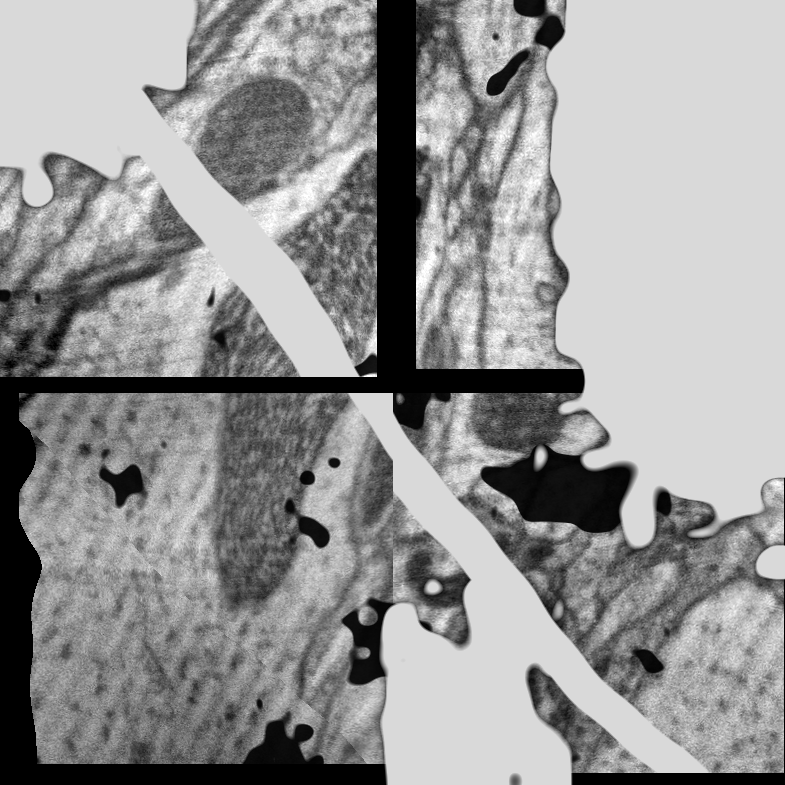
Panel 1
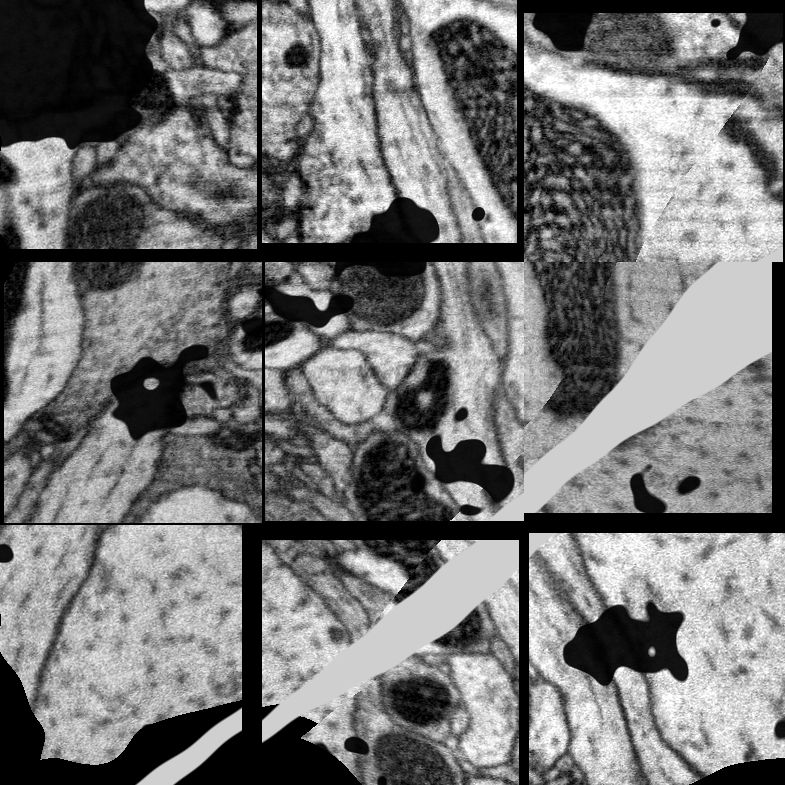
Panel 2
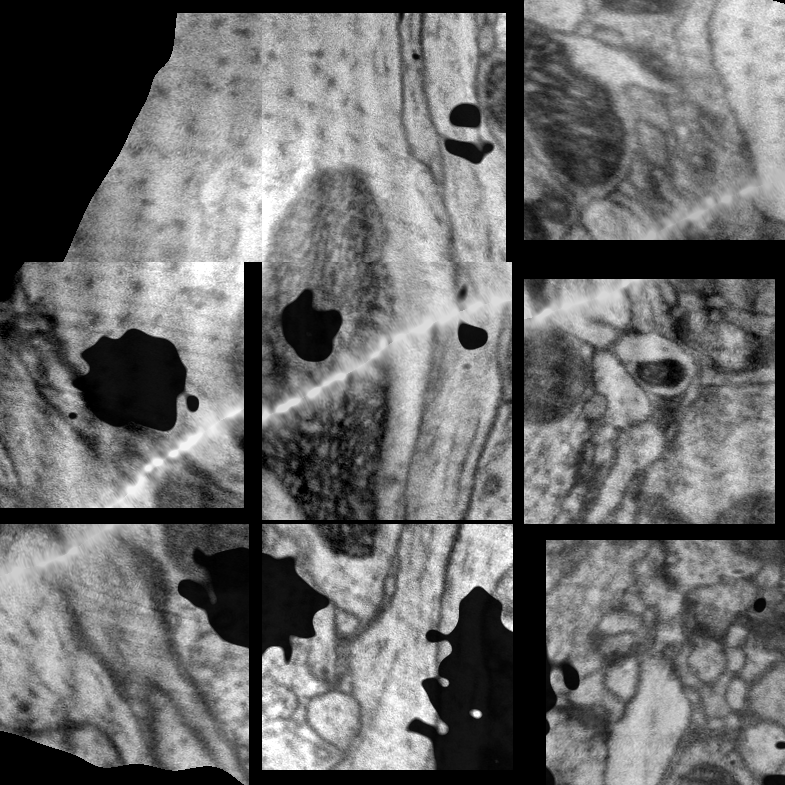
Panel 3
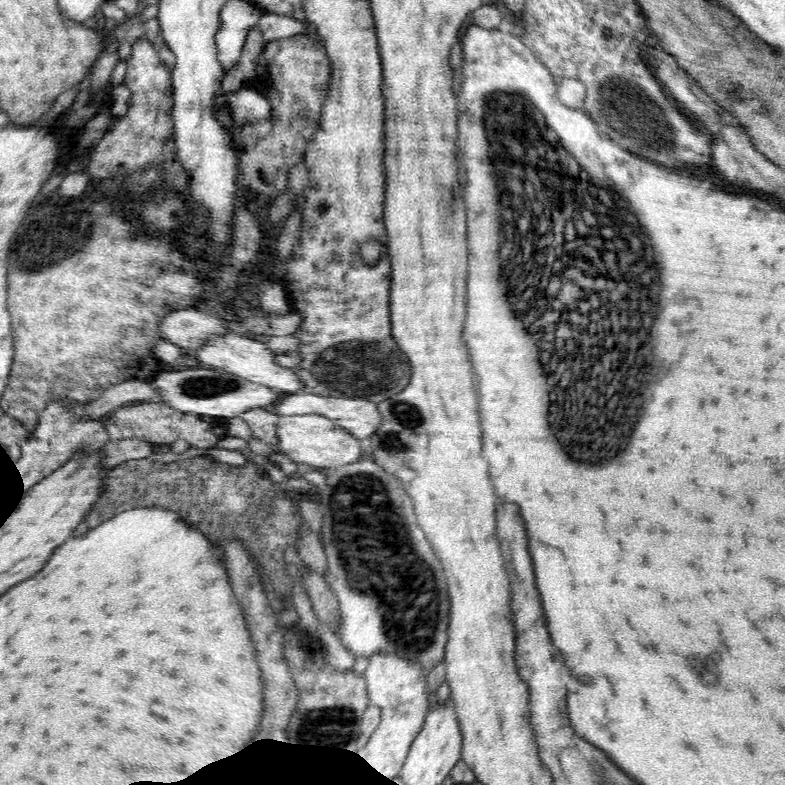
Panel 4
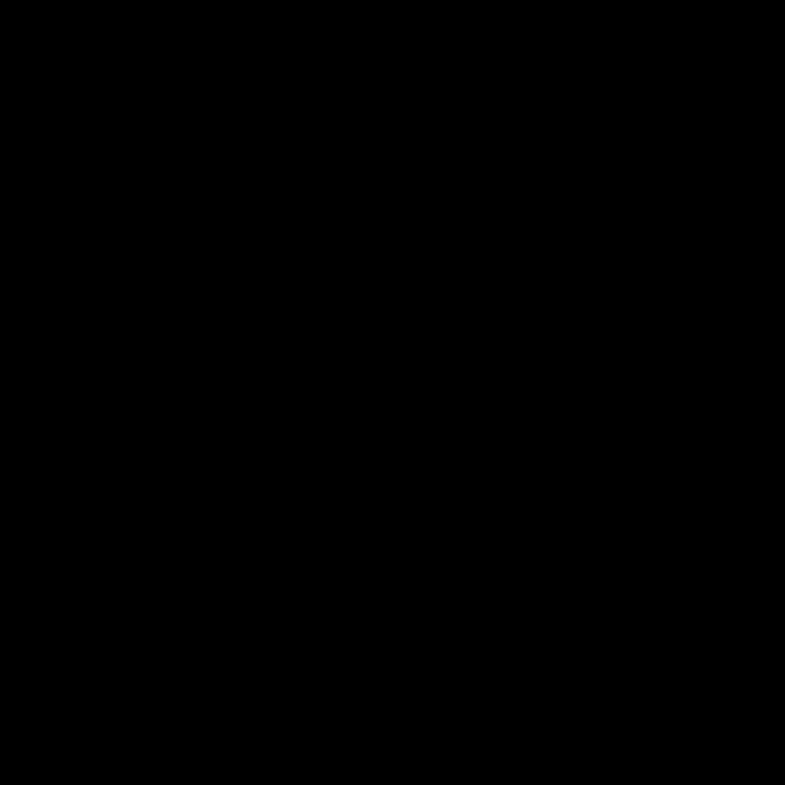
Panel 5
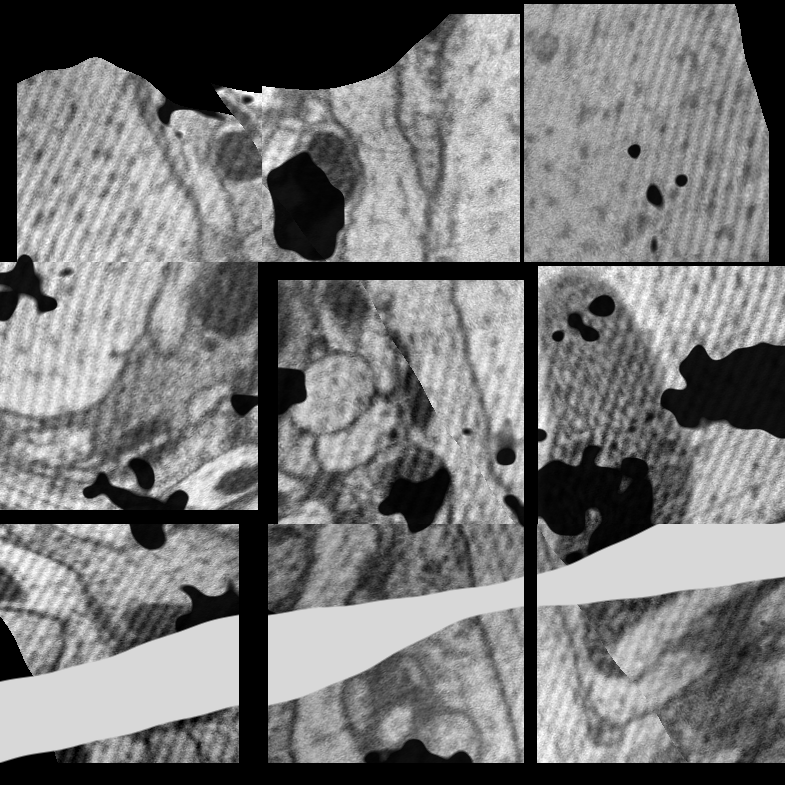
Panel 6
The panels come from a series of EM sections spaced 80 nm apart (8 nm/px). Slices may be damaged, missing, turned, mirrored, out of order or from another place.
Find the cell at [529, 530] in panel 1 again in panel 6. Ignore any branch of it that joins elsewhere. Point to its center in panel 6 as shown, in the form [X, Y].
[323, 398]

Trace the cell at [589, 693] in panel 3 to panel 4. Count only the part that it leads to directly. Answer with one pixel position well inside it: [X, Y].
[237, 77]

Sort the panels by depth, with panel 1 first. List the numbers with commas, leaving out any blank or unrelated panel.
1, 2, 3, 4, 6

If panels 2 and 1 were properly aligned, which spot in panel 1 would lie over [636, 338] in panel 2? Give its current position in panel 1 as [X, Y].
[199, 508]

